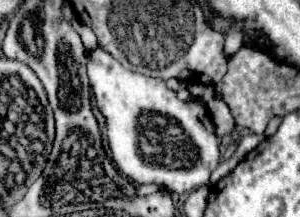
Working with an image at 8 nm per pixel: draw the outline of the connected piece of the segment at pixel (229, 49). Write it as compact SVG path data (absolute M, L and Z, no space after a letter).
M233 22L229 34L225 36L225 58L229 60L229 56L233 56L233 52L237 52L237 48L243 46L243 26L239 22Z

